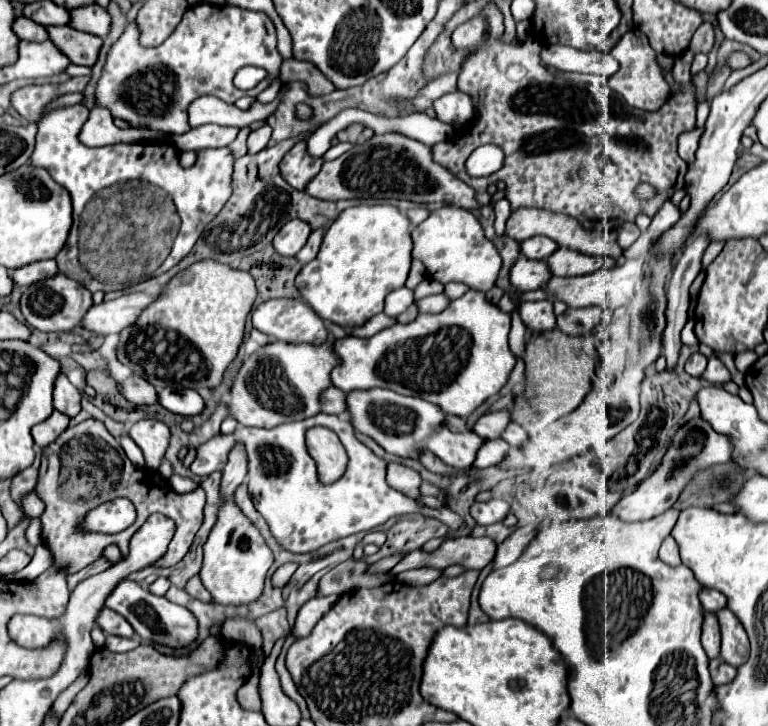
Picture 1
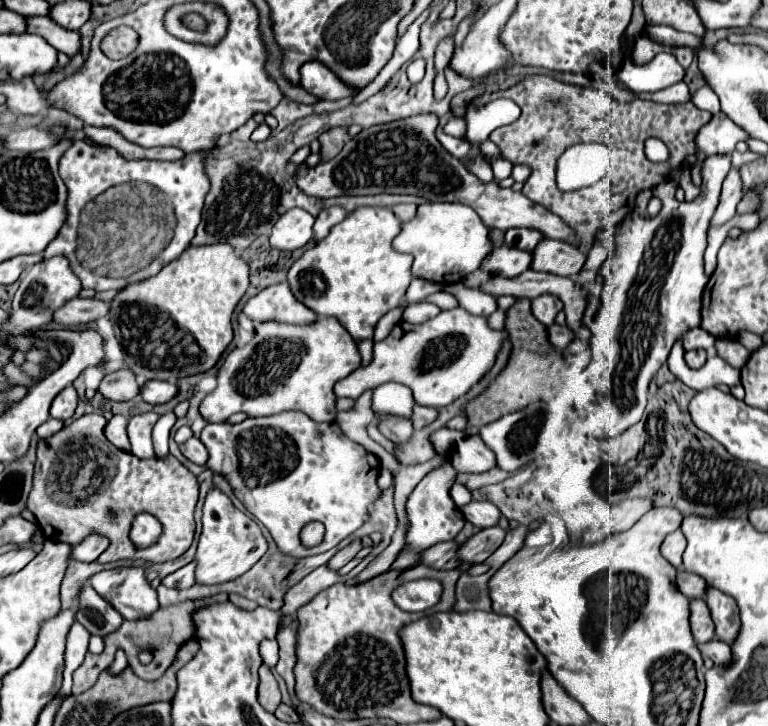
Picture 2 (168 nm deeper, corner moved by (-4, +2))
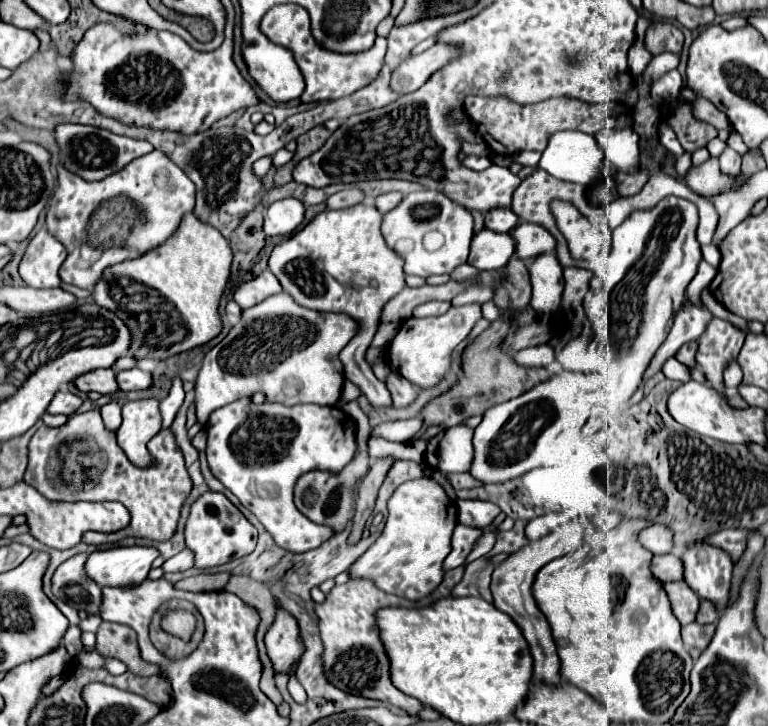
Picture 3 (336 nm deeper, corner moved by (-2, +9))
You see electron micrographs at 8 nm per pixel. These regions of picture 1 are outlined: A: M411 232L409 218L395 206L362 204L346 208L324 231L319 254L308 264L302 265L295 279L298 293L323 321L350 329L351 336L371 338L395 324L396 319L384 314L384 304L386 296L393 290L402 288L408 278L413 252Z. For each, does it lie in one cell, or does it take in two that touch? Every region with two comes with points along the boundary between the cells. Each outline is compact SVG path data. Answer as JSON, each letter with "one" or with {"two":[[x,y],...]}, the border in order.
{"A":{"two":[[383,313],[379,312],[361,325],[349,328]]}}

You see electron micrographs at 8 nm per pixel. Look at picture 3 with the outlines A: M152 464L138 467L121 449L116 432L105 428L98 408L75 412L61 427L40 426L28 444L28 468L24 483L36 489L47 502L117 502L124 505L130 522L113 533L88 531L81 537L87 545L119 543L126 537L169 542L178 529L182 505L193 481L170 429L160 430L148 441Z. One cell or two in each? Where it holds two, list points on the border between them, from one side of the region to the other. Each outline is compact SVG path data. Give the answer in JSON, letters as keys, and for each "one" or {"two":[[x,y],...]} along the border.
{"A":"one"}

